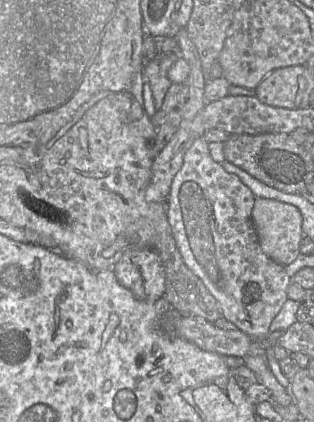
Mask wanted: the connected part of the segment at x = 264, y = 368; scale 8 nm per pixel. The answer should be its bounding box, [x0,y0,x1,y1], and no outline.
[166,137,294,406]

